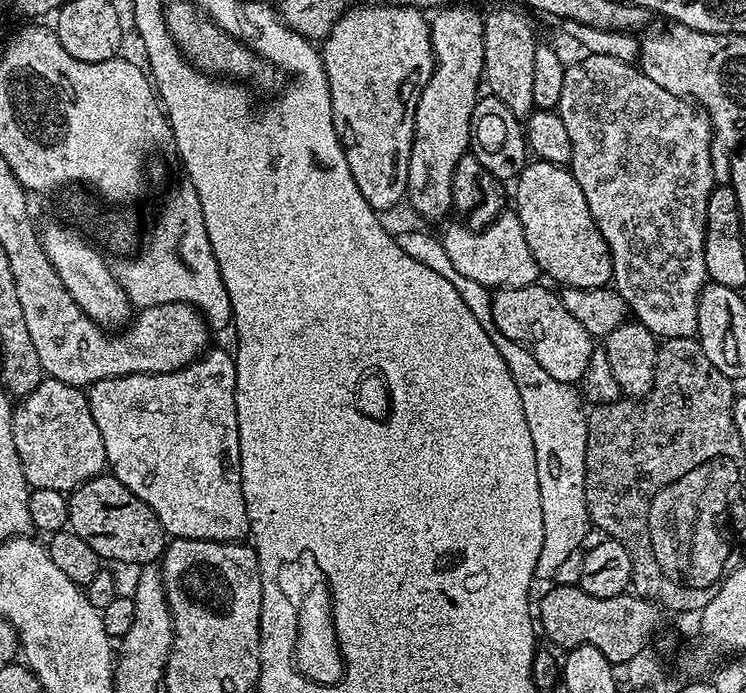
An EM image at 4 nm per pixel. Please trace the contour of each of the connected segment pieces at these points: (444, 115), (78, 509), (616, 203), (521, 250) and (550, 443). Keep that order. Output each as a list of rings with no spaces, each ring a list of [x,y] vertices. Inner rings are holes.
[[[452,2],[431,17],[430,27],[436,67],[422,90],[422,98],[418,98],[406,200],[418,215],[440,220],[453,211],[454,166],[458,166],[458,158],[466,155],[470,148],[470,118],[484,78],[484,17],[468,4]]]
[[[101,474],[90,478],[70,493],[68,496],[68,528],[74,534],[78,534],[82,542],[89,544],[104,562],[112,560],[111,562],[116,564],[132,563],[139,566],[156,564],[163,557],[166,547],[166,533],[158,522],[154,510],[150,510],[150,506],[146,506],[142,498],[138,498],[126,486],[122,486],[122,482],[118,482],[118,478],[111,474]]]
[[[606,54],[583,58],[564,69],[558,111],[570,134],[572,177],[582,186],[586,206],[590,206],[612,255],[611,283],[628,303],[629,313],[657,338],[695,337],[698,298],[708,280],[704,253],[706,202],[717,187],[710,162],[712,123],[707,112],[693,101],[662,90],[635,63],[618,62],[618,58],[606,58]]]
[[[515,211],[501,212],[488,228],[473,230],[455,222],[442,232],[446,258],[450,258],[454,270],[458,274],[466,274],[466,278],[474,278],[483,288],[521,288],[537,283],[542,273],[534,254],[530,254],[530,246],[526,246],[526,234],[522,234],[522,222]]]
[[[492,332],[494,346],[502,354],[506,366],[510,366],[510,374],[514,378],[514,386],[518,386],[518,394],[522,398],[522,411],[526,413],[526,426],[530,426],[530,439],[534,441],[534,458],[538,462],[538,494],[542,494],[542,551],[538,554],[536,580],[551,581],[558,574],[558,566],[569,554],[581,551],[584,539],[588,536],[590,521],[586,506],[586,442],[588,441],[588,417],[586,404],[579,391],[566,382],[558,382],[538,366],[538,358],[530,354],[521,344],[515,344],[500,332]]]

